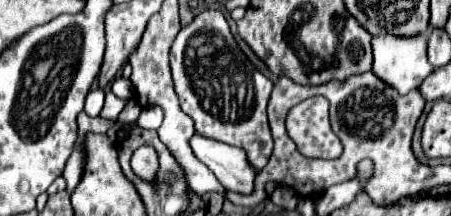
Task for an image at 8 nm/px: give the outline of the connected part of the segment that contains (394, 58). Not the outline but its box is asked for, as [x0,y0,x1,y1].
[372,35,434,95]

